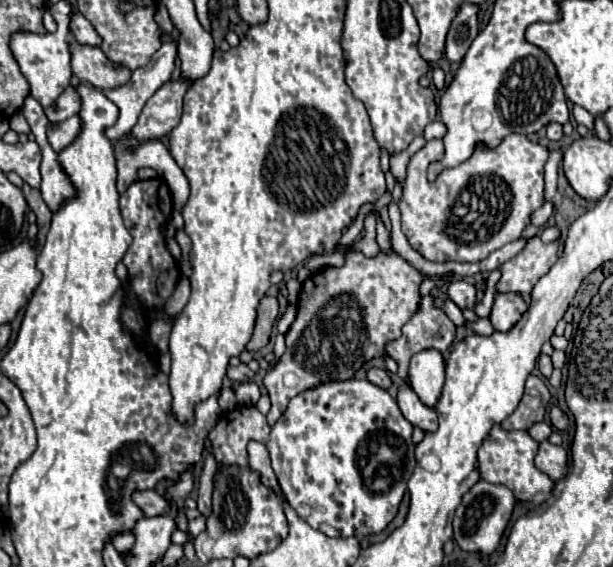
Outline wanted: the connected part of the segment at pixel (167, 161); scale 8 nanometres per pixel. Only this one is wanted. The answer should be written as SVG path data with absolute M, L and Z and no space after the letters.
M120 138L116 144L114 144L114 154L116 154L116 168L118 168L118 176L116 176L116 188L120 190L120 194L132 184L138 180L136 176L136 170L142 168L142 166L150 166L154 168L160 176L164 176L164 180L168 182L170 186L170 192L172 192L172 200L174 200L174 208L176 210L182 210L188 196L190 196L190 186L188 186L188 180L182 172L182 168L178 168L176 160L170 156L168 148L160 142L160 140L150 140L150 142L144 142L144 144L138 144L136 140L128 140L128 138Z

